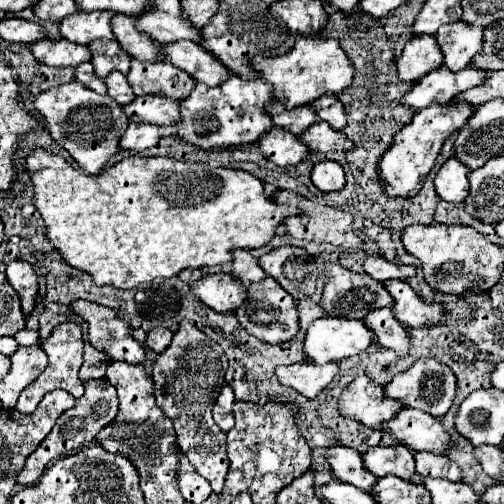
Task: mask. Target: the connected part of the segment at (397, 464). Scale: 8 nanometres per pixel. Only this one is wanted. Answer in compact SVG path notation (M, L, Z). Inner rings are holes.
M403 444L371 448L367 454L363 454L363 462L365 462L365 468L379 478L393 474L393 476L411 480L415 476L413 452Z

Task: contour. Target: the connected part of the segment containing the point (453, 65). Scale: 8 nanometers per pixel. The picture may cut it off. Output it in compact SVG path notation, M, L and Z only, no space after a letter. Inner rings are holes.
M463 20L441 26L435 38L445 56L445 66L451 70L463 70L473 60L473 56L481 52L485 30L487 26L471 26Z

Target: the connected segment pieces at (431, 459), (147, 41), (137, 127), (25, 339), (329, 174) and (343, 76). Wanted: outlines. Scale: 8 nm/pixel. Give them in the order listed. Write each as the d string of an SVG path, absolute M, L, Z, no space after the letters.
M415 452L415 462L417 462L417 474L421 474L423 478L447 478L451 482L461 480L459 466L445 454L439 456L429 452Z
M115 14L113 22L113 34L115 40L137 60L145 62L153 62L157 58L161 58L161 44L153 42L153 38L149 38L149 34L141 34L135 26L133 26L133 16L125 16L125 14Z
M129 122L129 128L125 130L121 138L121 148L133 150L133 152L143 152L151 146L157 146L161 140L161 128L153 124L137 124Z
M27 327L17 332L14 336L19 346L31 346L38 343L39 340L38 330L31 330Z
M321 160L311 170L311 180L321 192L343 190L345 186L345 172L339 162L335 160Z
M297 36L291 52L275 58L255 56L251 58L251 64L265 82L273 84L275 98L287 100L287 108L309 104L323 94L341 94L341 90L347 90L355 78L355 66L335 38L323 40L319 36Z

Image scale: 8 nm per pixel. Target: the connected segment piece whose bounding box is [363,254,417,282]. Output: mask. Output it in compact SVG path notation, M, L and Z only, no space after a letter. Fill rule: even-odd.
M379 254L375 256L369 256L363 264L363 270L379 280L379 282L385 282L385 280L391 280L391 278L399 278L399 280L409 280L413 274L415 274L415 266L403 266L403 264L395 264L395 262L389 262L385 258L381 258Z

